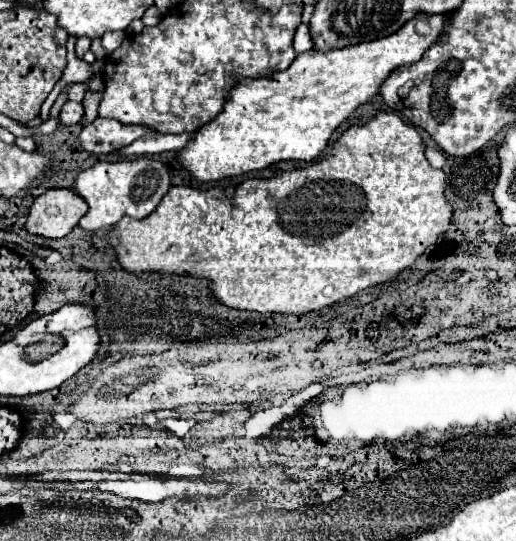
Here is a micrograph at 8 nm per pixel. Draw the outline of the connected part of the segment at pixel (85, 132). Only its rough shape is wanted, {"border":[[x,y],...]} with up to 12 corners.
{"border":[[95,118],[81,130],[85,152],[105,156],[155,132]]}

